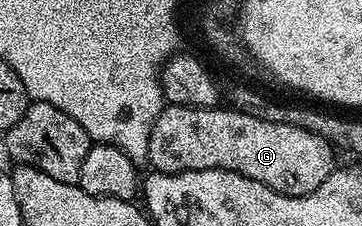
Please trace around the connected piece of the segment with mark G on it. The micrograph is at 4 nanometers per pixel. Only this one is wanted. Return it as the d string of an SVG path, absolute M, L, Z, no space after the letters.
M168 105L160 114L154 123L154 127L150 131L150 147L148 148L147 164L151 166L157 173L185 173L188 169L225 169L226 171L234 171L246 175L250 179L260 181L266 187L270 187L279 193L285 193L291 197L301 197L310 191L314 191L318 187L322 187L322 183L326 183L326 179L332 174L333 169L337 168L337 154L334 152L334 146L326 139L322 139L322 135L314 135L310 131L302 131L302 127L290 127L286 123L270 123L263 121L254 116L253 113L236 109L224 109L225 107L217 107L215 109L191 109L190 107L182 107L181 105Z

